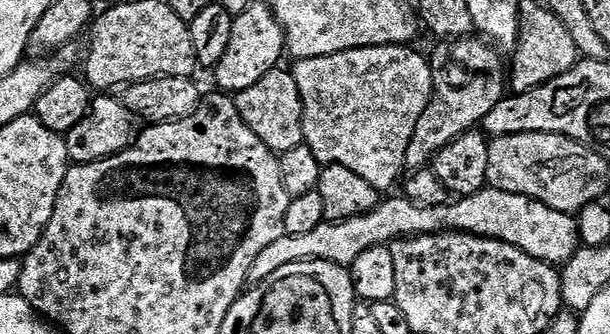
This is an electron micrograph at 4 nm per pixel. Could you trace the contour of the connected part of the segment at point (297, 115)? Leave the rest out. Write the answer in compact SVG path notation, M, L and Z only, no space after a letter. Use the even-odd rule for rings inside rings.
M281 65L274 67L271 73L267 73L267 77L255 81L251 89L243 89L235 95L237 112L247 129L251 129L251 133L255 133L255 137L259 137L259 141L263 141L263 145L267 145L267 149L278 156L305 142L303 97L299 93L299 85L295 85L292 70L285 68L284 71L283 68Z

